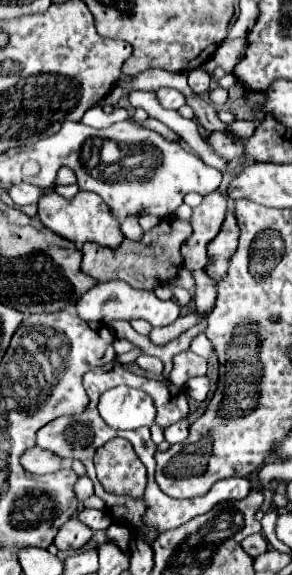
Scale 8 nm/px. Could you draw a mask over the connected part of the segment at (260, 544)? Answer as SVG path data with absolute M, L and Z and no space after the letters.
M254 534L254 536L248 536L244 542L242 542L242 548L246 554L250 554L252 558L256 558L258 554L266 552L268 550L268 542L262 534Z

